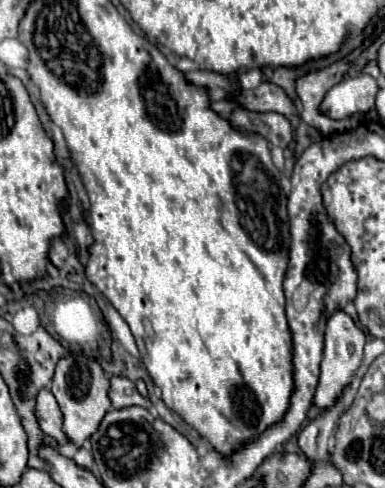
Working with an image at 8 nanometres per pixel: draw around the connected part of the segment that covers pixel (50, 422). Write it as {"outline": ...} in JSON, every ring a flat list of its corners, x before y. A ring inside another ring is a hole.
{"outline":[[42,389,42,391,38,393,36,415,38,415,38,419,40,419,40,429,42,429,48,437,56,439,60,445,68,443,68,437,66,437,64,431,62,431,62,411,60,411,54,395,52,395,50,391,46,391,46,389]]}

